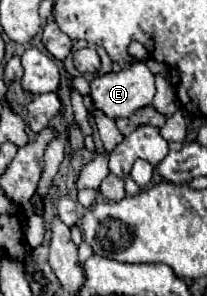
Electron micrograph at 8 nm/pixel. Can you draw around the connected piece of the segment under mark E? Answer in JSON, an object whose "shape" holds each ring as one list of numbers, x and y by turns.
{"shape":[[136,62,126,70,120,70,118,74,110,72,104,76,98,76,90,82,90,102,96,110,102,110,108,118,118,120,118,118,128,118,140,108,152,106,154,98,154,74,146,68,146,64]]}

